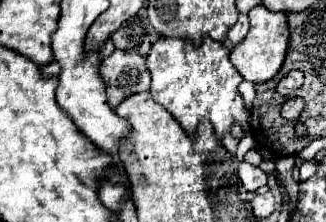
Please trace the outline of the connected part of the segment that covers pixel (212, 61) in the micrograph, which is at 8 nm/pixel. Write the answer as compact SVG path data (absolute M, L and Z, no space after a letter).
M158 38L150 48L150 94L176 118L176 122L192 140L200 120L204 118L212 122L216 138L224 138L224 134L230 132L232 124L240 124L242 128L250 126L250 112L244 108L242 96L238 92L238 86L244 78L230 64L228 54L230 50L224 44L210 38L202 40L200 46L180 38Z

